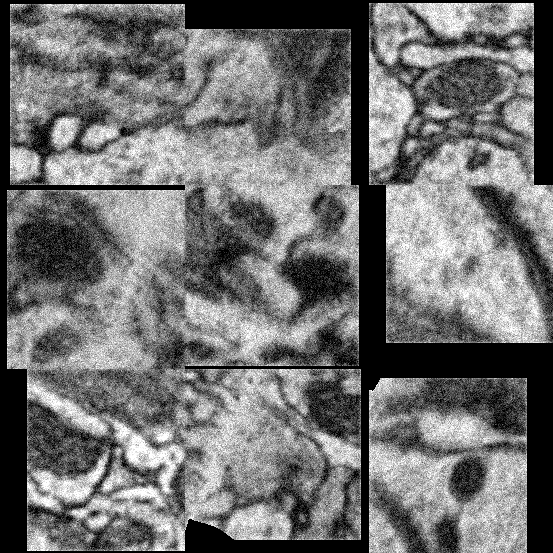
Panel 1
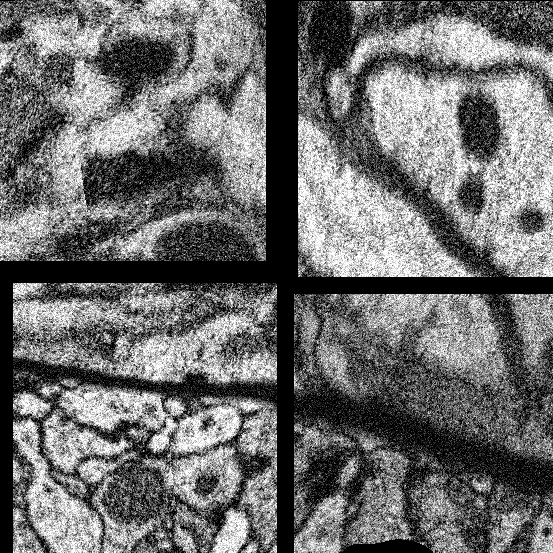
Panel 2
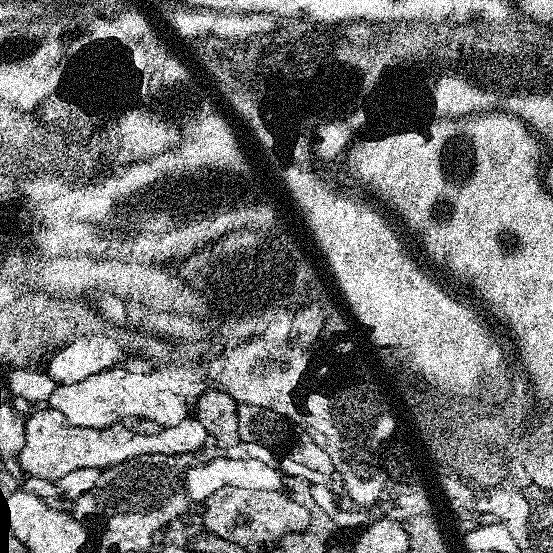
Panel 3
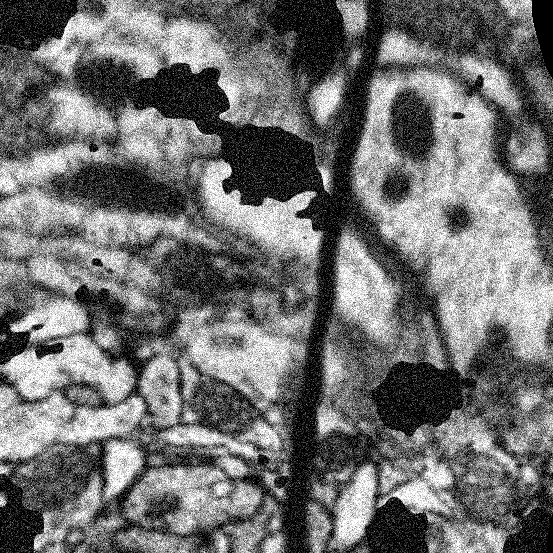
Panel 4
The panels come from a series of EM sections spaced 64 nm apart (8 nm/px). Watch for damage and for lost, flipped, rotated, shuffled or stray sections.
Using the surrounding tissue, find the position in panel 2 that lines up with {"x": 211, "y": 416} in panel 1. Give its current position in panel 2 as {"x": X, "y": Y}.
{"x": 216, "y": 423}

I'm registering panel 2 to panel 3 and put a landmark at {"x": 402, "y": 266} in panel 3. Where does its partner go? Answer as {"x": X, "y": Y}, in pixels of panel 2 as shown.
{"x": 430, "y": 248}

